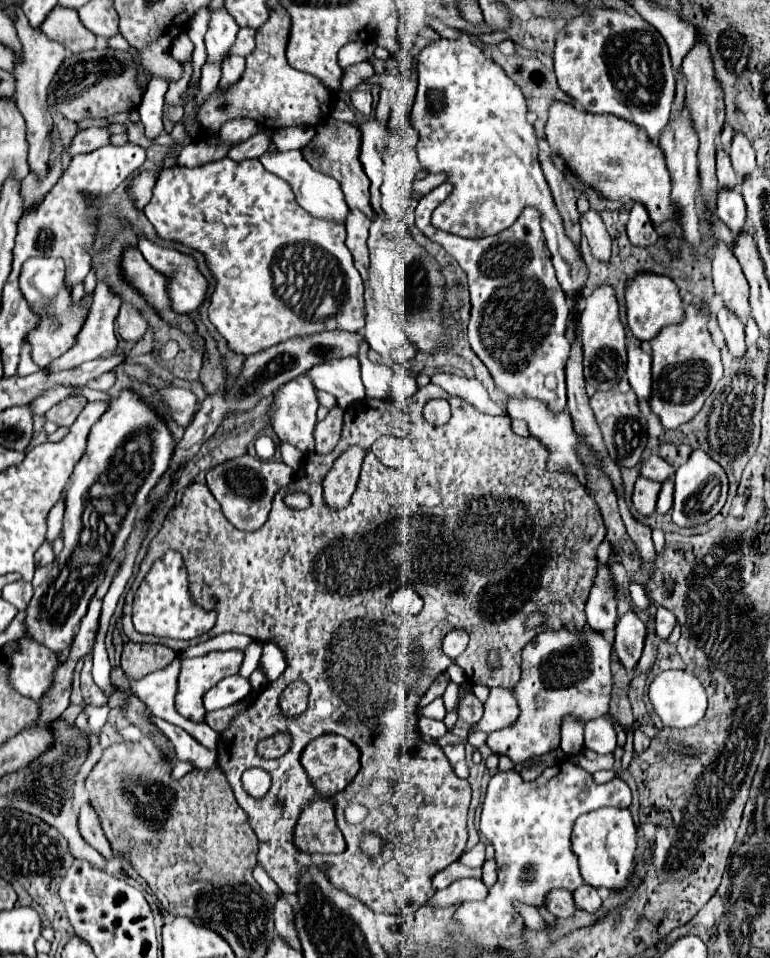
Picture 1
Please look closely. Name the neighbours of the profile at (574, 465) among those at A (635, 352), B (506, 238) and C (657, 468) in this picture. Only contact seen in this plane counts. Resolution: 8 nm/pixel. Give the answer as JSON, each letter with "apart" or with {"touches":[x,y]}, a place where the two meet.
{"A":"apart","B":{"touches":[540,400]},"C":"apart"}

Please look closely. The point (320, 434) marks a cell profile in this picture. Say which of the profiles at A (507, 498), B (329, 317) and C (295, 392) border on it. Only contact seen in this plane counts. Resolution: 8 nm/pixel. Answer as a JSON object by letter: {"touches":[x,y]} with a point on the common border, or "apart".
{"A":{"touches":[339,438]},"B":"apart","C":{"touches":[314,437]}}

